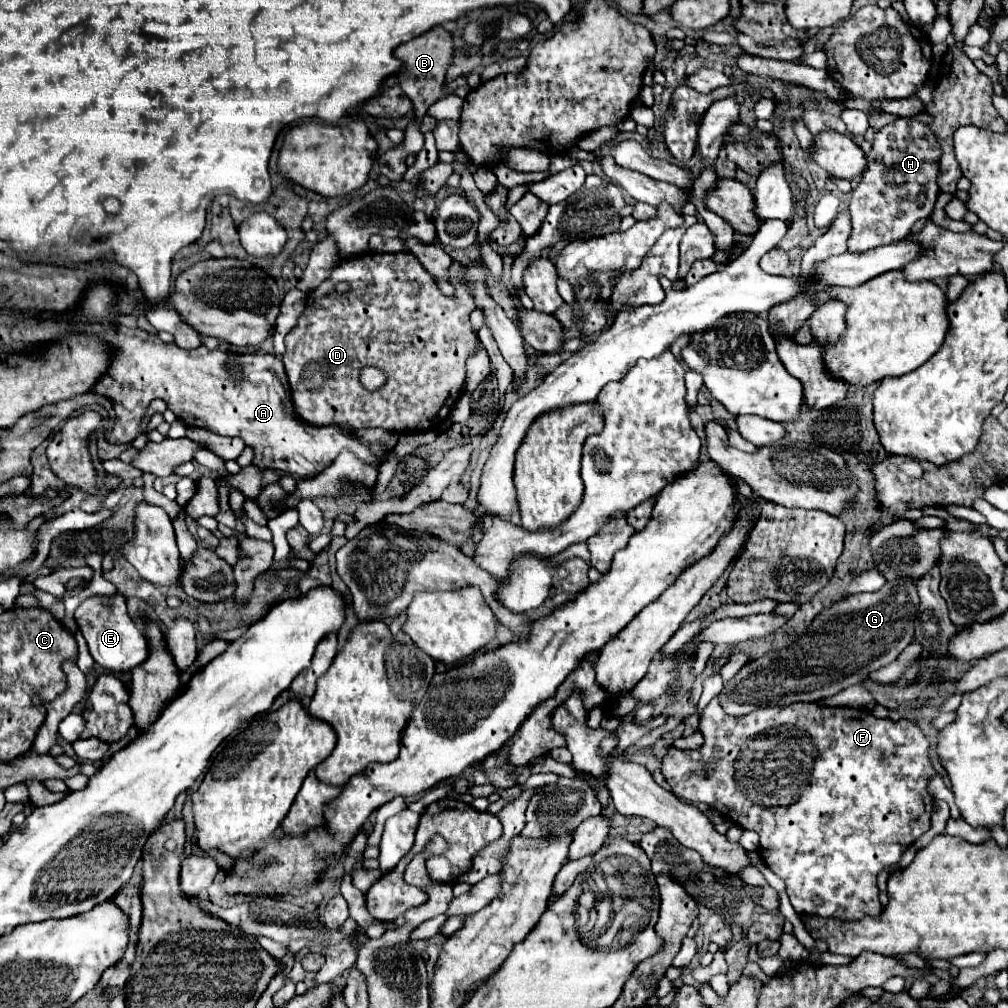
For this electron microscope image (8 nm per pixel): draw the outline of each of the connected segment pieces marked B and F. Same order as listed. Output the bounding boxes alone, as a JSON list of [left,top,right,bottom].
[[395,26,453,116],[663,698,935,920]]

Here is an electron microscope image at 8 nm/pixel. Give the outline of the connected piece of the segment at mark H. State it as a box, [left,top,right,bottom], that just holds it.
[849,118,941,252]

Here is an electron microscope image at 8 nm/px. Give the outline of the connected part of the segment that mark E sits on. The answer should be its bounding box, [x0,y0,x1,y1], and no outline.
[75,594,149,672]

